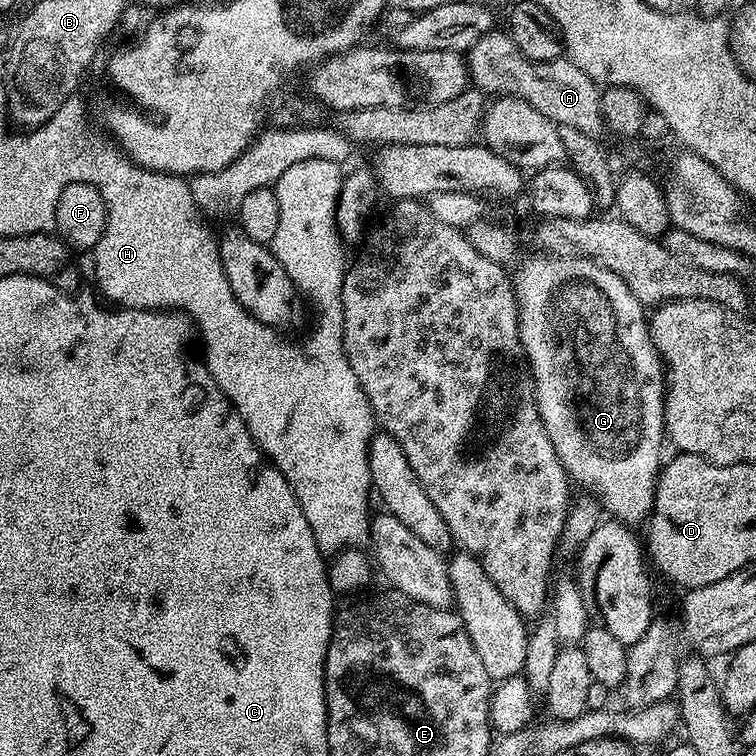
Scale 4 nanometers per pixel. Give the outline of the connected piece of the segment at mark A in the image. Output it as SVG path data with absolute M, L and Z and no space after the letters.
M493 30L472 43L466 61L469 81L483 93L514 96L534 106L557 126L574 126L574 130L597 138L605 135L601 89L572 60L531 60L518 50L507 31Z

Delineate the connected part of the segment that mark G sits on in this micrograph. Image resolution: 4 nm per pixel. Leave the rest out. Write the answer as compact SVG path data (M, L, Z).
M585 255L574 256L532 256L517 272L514 272L516 290L516 316L520 319L520 345L524 351L527 371L530 373L532 394L536 397L536 409L542 418L542 426L554 446L554 454L558 454L560 464L573 481L576 480L585 488L585 493L594 497L596 504L609 517L615 518L629 526L643 525L651 516L656 503L656 478L660 475L662 459L660 447L666 444L664 431L664 390L665 377L662 375L662 361L656 353L652 336L648 333L649 317L645 305L630 292L630 287L611 270L589 259Z

